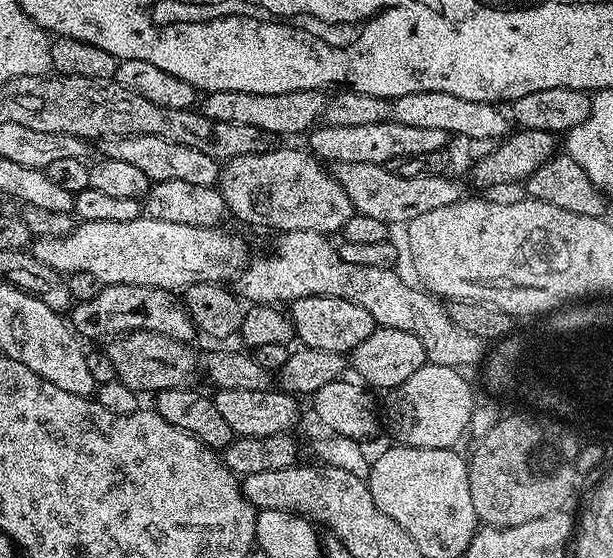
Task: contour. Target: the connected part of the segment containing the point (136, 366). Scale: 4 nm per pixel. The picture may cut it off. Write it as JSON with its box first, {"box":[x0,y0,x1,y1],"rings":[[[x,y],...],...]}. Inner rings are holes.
{"box":[105,330,272,392],"rings":[[[134,330],[130,334],[120,334],[113,339],[105,347],[108,360],[112,360],[112,368],[114,369],[117,381],[123,382],[128,388],[132,388],[136,392],[142,390],[150,390],[149,392],[157,392],[167,390],[168,388],[180,388],[181,386],[189,387],[190,382],[198,374],[198,366],[204,373],[210,377],[210,382],[214,388],[218,390],[239,390],[240,392],[264,392],[271,389],[272,374],[271,371],[260,368],[260,364],[256,364],[253,353],[238,350],[222,350],[219,354],[210,354],[207,358],[202,358],[198,362],[198,354],[185,342],[177,342],[163,334],[156,332],[148,332],[147,330]]]}

